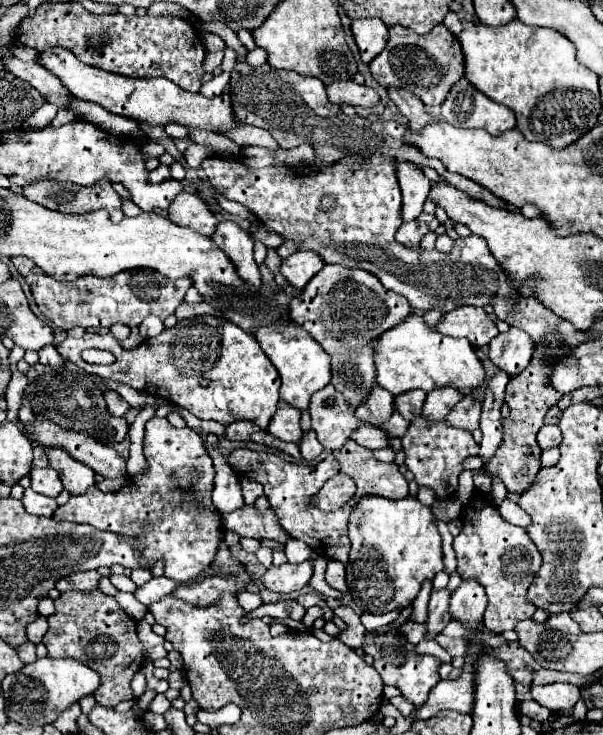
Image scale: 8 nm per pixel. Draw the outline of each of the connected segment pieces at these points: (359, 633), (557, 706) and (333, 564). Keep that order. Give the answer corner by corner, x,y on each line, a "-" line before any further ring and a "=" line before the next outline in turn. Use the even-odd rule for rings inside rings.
345,605
333,609
333,613
347,623
347,629
341,631
341,633
337,635
337,639
343,641
345,645
353,647
353,649
355,649
355,647
361,647
361,645
363,645
363,635
365,635
367,629
361,625
359,615
357,615
351,607
345,607
=
549,683
541,687
533,687
531,697
541,707
547,707
551,711
565,711
579,701
581,693
579,693
579,687
571,683
=
329,559
329,567
327,567
327,583
329,583
333,589
341,591
341,593
347,591
345,564
341,563
341,561

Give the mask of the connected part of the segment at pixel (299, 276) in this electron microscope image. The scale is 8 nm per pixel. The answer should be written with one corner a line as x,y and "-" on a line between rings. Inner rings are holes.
297,251
291,257
283,259
281,263
281,273
285,275
285,279
293,285
297,285
297,289
303,289
309,279
321,271
321,267
325,265
325,261
315,253
315,251

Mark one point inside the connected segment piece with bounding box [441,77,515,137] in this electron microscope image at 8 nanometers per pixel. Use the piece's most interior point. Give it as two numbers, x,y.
465,106

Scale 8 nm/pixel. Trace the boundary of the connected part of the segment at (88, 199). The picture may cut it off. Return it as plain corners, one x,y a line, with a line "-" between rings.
41,179
31,185
25,185
23,195
43,207
49,207
49,209
61,211
61,213
89,213
89,211
97,211
97,209
107,209
113,223
119,223
125,217
123,215
123,199
115,191
115,187
109,179
101,179
89,187
81,187
75,183
61,183
61,181
53,181
53,179

